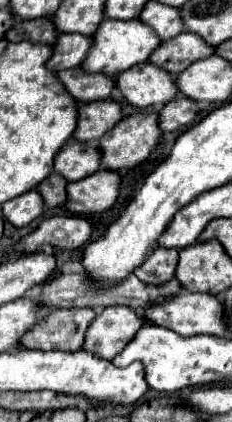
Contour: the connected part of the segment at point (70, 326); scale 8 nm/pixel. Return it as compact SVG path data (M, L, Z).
M91 308L51 310L45 320L41 320L35 328L31 328L31 332L27 332L27 336L23 336L21 346L27 346L31 350L81 350L85 332L95 316L95 310Z

